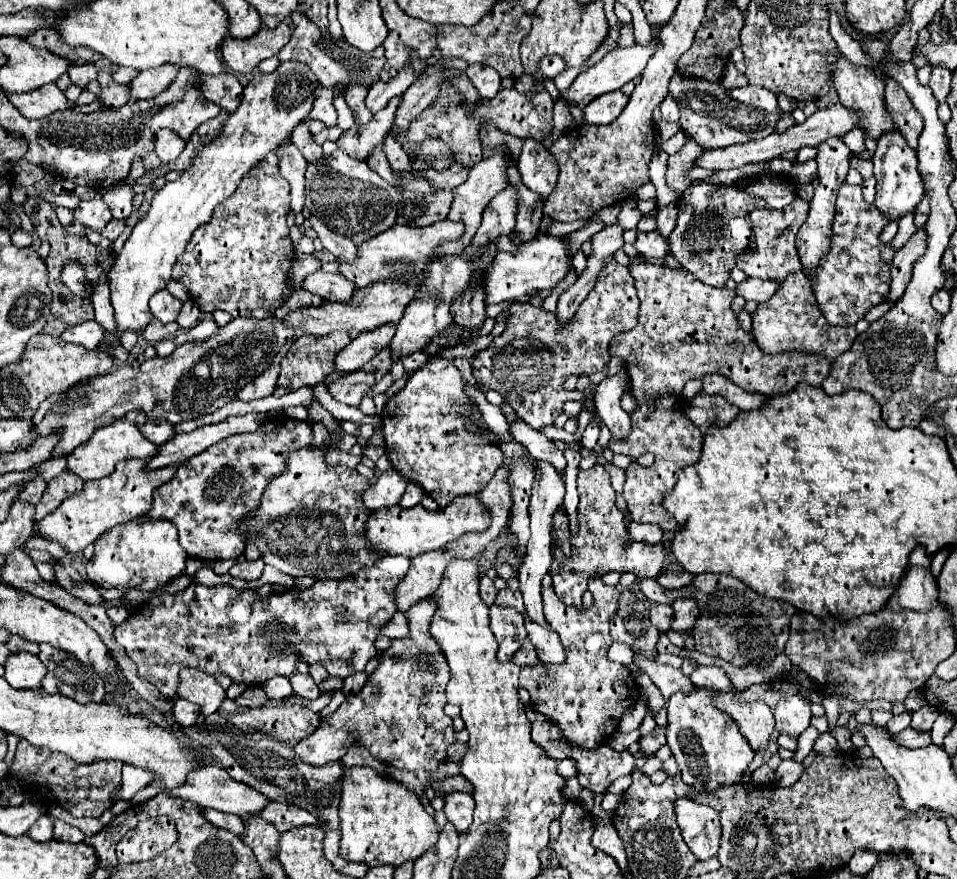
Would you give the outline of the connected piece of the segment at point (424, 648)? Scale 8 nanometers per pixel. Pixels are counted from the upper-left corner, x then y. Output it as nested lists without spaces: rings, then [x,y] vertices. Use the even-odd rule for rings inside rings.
[[[428,596],[406,612],[410,624],[410,636],[392,640],[390,648],[378,654],[380,664],[370,674],[366,686],[356,696],[346,698],[332,716],[322,718],[322,726],[294,746],[296,754],[304,762],[314,766],[324,766],[328,762],[340,760],[348,752],[348,748],[358,742],[360,746],[368,748],[374,758],[392,764],[394,768],[436,770],[440,766],[440,762],[446,758],[446,748],[454,742],[454,726],[452,726],[452,718],[444,714],[444,706],[446,706],[444,690],[450,680],[450,668],[446,664],[446,658],[442,656],[442,648],[438,648],[438,642],[434,642],[432,636],[428,634],[430,620],[434,618],[436,608],[438,608],[436,602]]]

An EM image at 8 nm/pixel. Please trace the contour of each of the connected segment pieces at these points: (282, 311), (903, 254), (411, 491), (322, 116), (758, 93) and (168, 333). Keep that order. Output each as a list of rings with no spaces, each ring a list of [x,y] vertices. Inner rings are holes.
[[[300,290],[300,292],[294,292],[290,296],[290,300],[276,310],[276,318],[284,318],[288,312],[296,310],[296,308],[308,308],[308,306],[318,306],[318,304],[324,304],[324,300],[320,296],[314,296],[312,292],[306,292],[306,290]]]
[[[918,230],[910,242],[896,252],[894,262],[892,262],[892,286],[890,286],[890,296],[886,296],[886,302],[894,304],[900,300],[900,296],[904,294],[910,276],[912,276],[912,264],[922,256],[922,252],[926,250],[926,232]]]
[[[408,482],[408,488],[406,488],[406,492],[404,492],[402,500],[400,500],[400,506],[402,506],[402,508],[416,506],[416,504],[420,502],[420,498],[422,498],[422,496],[424,496],[424,490],[422,490],[418,484]]]
[[[318,86],[318,92],[316,92],[316,98],[314,98],[314,108],[310,112],[310,118],[312,120],[320,120],[326,126],[334,126],[336,124],[336,108],[334,108],[332,100],[334,100],[332,90]]]
[[[744,86],[744,88],[730,88],[726,90],[728,96],[736,102],[742,102],[742,104],[748,104],[748,106],[754,106],[754,108],[762,108],[770,114],[778,114],[778,116],[786,116],[786,112],[780,110],[778,102],[776,102],[776,96],[766,90],[766,88],[760,88],[760,86]]]
[[[150,320],[150,324],[142,330],[142,336],[144,336],[144,340],[146,340],[150,346],[156,346],[160,340],[176,336],[178,330],[180,330],[180,327],[177,322],[162,324],[160,320]]]

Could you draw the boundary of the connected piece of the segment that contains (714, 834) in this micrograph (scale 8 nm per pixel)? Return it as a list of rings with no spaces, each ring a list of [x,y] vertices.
[[[682,796],[674,802],[676,822],[682,830],[682,838],[698,860],[708,860],[716,856],[722,836],[718,810],[696,804],[690,796]]]

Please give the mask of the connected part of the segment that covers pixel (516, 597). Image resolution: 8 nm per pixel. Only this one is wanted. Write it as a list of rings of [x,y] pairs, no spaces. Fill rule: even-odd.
[[[510,588],[500,590],[498,596],[496,596],[496,604],[512,606],[512,608],[516,608],[520,614],[524,614],[524,602],[522,602],[522,594],[520,594],[518,590],[510,590]]]

